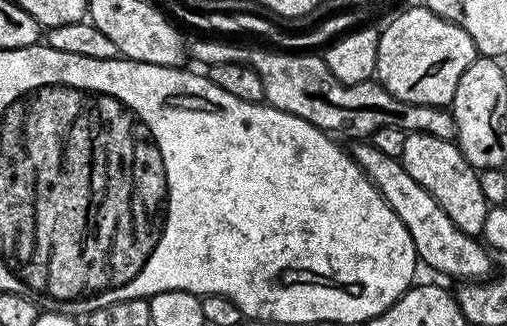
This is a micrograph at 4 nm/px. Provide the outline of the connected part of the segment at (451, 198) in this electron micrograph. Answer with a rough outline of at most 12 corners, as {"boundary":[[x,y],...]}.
{"boundary":[[409,133],[399,159],[471,237],[490,206],[455,141]]}

